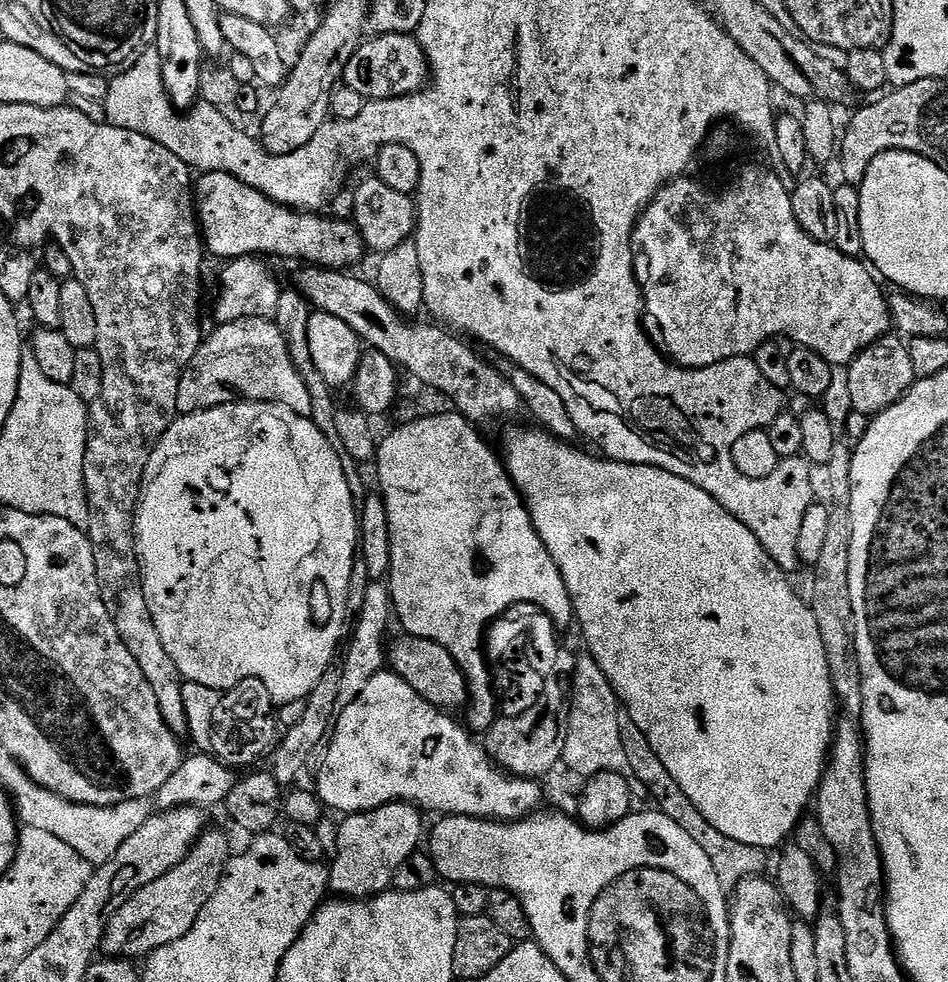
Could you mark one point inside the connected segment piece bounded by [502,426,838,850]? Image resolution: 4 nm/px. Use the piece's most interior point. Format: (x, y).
(721, 664)

